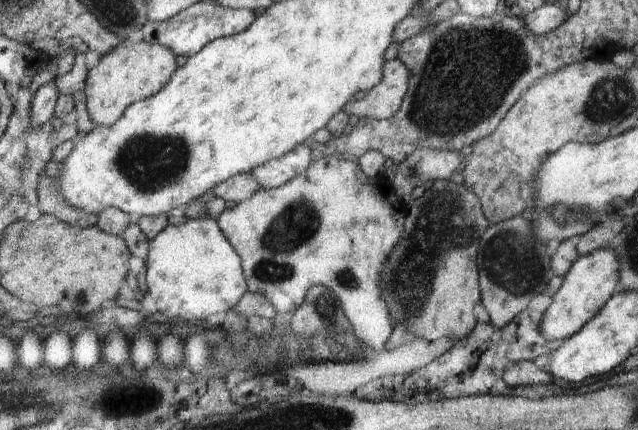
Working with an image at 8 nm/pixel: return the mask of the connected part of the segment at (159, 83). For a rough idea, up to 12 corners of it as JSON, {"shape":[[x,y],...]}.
{"shape":[[125,39],[87,70],[89,118],[112,126],[176,70],[160,43]]}

